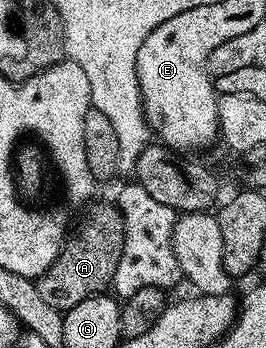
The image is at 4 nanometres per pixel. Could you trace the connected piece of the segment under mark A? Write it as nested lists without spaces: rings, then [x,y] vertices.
[[[95,200],[89,206],[90,214],[78,233],[78,238],[67,240],[60,255],[36,279],[38,290],[44,303],[65,311],[84,303],[84,299],[95,297],[97,293],[106,293],[113,283],[116,265],[124,249],[124,219],[116,204]]]

